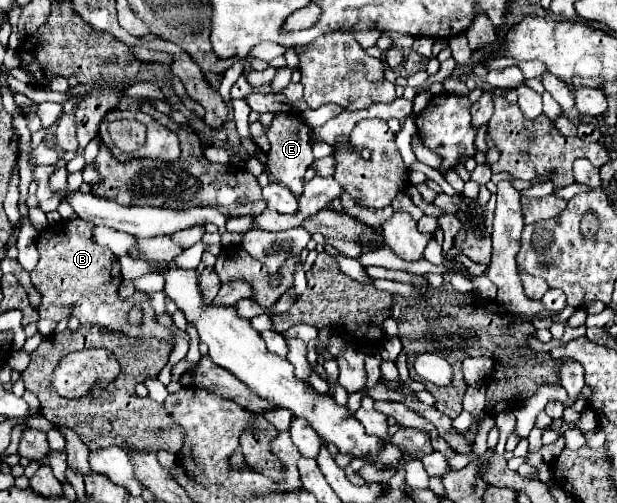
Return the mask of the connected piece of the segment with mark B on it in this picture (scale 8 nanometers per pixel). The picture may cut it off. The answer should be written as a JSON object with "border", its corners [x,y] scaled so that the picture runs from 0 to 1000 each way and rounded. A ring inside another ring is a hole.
{"border":[[[122,433],[122,437],[102,437],[96,445],[76,449],[63,465],[60,473],[63,521],[50,541],[50,561],[70,584],[63,628],[79,632],[86,640],[125,628],[131,644],[157,644],[180,660],[196,660],[203,668],[254,672],[274,684],[284,684],[280,660],[254,640],[251,616],[241,600],[238,581],[219,581],[206,596],[193,588],[193,569],[199,557],[193,513],[173,489],[164,489],[151,477],[151,457],[154,457],[154,445]],[[212,604],[232,604],[232,620],[235,620],[232,652],[212,652],[212,644],[206,644],[206,636],[199,632],[206,628],[206,612],[212,612]],[[154,628],[190,628],[190,632],[154,636]]]}

